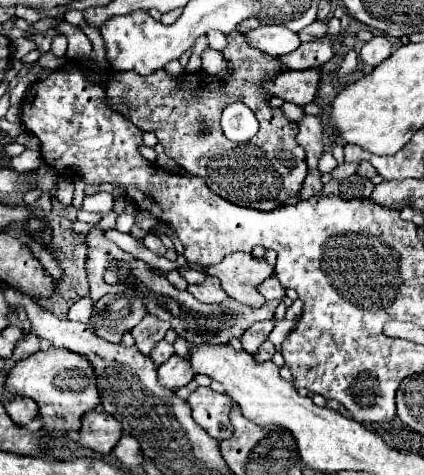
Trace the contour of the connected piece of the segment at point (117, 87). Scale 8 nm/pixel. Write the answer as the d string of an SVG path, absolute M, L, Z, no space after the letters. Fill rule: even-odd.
M238 30L226 34L226 38L228 44L222 56L230 62L228 76L208 76L204 70L178 78L168 76L164 70L156 70L146 78L134 72L116 72L106 88L106 104L110 110L132 120L140 130L152 130L164 154L174 158L188 174L204 178L214 194L238 206L274 210L300 192L308 172L304 148L296 142L296 122L290 122L280 108L272 108L268 104L272 94L262 88L264 80L276 78L288 68L278 58L252 48ZM232 102L244 102L250 110L254 108L260 124L258 134L244 144L228 140L220 126L220 114ZM200 122L208 122L210 126L206 136L200 134Z

